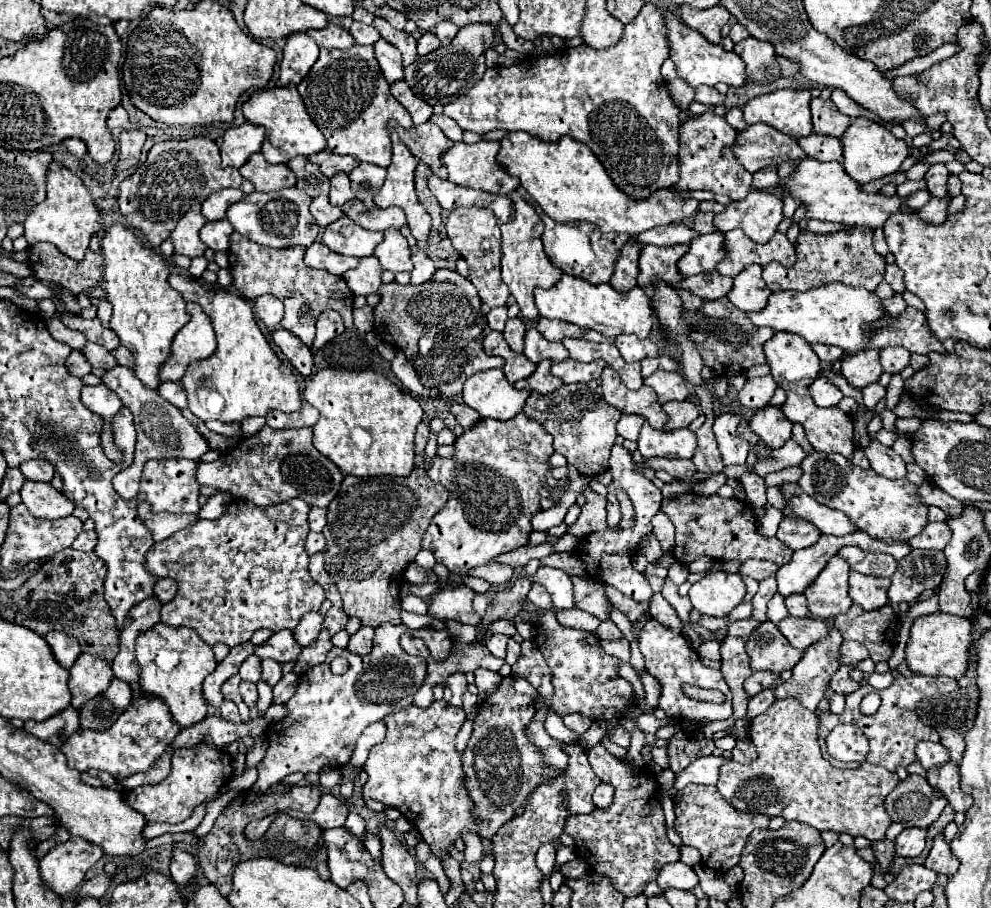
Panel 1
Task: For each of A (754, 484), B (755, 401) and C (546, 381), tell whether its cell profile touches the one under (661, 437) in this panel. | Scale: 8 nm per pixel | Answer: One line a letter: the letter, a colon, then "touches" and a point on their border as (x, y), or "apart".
A: apart
B: apart
C: apart

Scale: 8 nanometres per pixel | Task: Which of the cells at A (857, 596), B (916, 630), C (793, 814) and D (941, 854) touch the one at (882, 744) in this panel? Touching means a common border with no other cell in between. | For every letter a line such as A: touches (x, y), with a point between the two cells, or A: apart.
A: apart
B: touches (923, 675)
C: touches (880, 765)
D: apart

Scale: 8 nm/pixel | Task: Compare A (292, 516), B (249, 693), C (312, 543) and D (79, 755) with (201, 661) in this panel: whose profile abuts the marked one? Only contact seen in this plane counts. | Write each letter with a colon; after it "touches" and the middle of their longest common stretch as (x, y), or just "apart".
A: touches (187, 627)
B: apart
C: apart
D: touches (166, 705)

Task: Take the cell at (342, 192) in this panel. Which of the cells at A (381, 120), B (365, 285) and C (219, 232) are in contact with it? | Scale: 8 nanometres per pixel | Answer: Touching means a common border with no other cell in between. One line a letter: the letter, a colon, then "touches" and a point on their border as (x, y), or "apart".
A: apart
B: apart
C: apart

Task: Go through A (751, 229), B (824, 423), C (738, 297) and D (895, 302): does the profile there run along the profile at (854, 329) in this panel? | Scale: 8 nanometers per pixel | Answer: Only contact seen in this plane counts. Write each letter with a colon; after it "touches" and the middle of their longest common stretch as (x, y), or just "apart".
A: apart
B: touches (795, 334)
C: touches (764, 306)
D: touches (883, 307)

